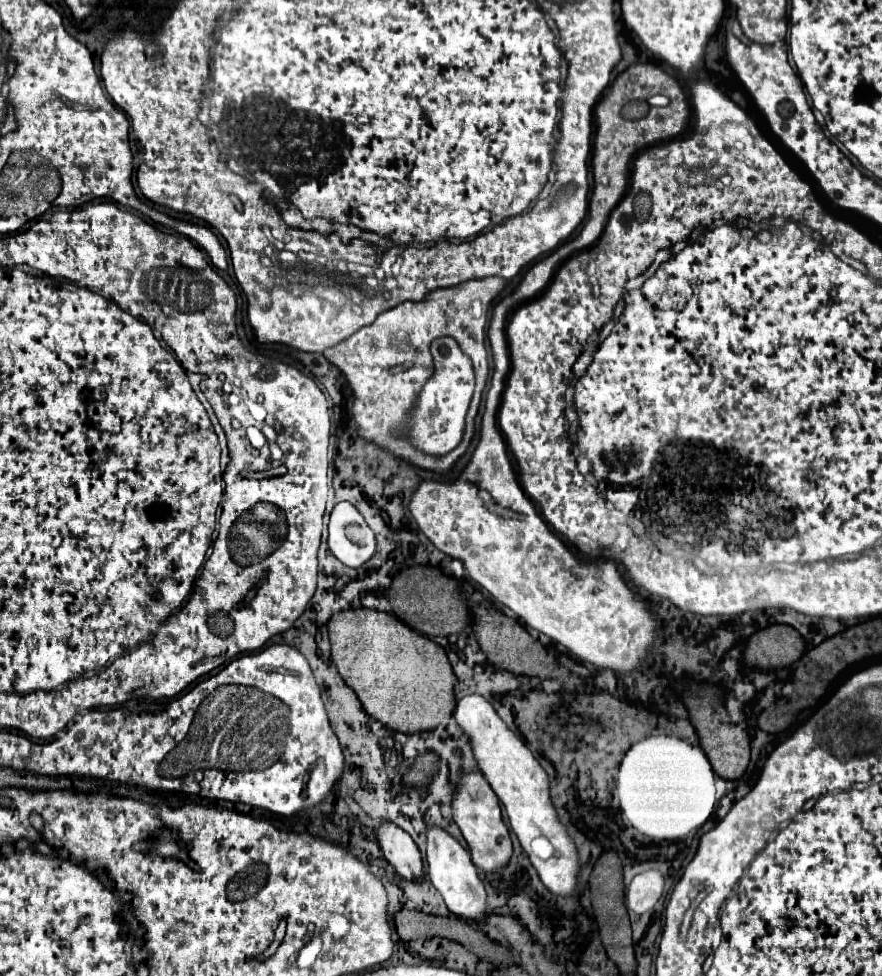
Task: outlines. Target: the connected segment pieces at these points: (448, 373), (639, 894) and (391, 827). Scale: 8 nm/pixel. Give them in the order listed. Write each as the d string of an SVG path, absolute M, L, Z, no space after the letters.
M451 336L437 338L431 344L431 354L435 360L435 378L429 380L421 390L411 422L397 432L409 436L413 446L417 446L421 452L439 456L451 452L461 442L465 428L465 414L475 388L475 378L473 378L471 360L459 350L455 338Z
M647 870L647 872L637 874L633 878L633 884L629 884L625 892L627 908L631 908L635 914L643 914L651 910L657 904L657 900L661 898L663 886L665 886L665 880L661 872L657 870Z
M383 822L377 830L377 838L385 854L385 860L395 868L397 876L413 882L423 880L421 852L407 832L403 832L391 822Z

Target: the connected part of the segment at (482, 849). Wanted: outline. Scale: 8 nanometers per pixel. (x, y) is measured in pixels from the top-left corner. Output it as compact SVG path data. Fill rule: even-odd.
M471 772L459 778L459 788L453 796L453 820L457 822L469 852L471 852L471 860L477 868L481 868L483 872L499 872L501 868L505 868L513 856L513 844L511 844L511 836L507 826L503 824L501 818L501 808L499 808L499 800L495 798L495 792L491 790L489 782L483 778L481 772Z

